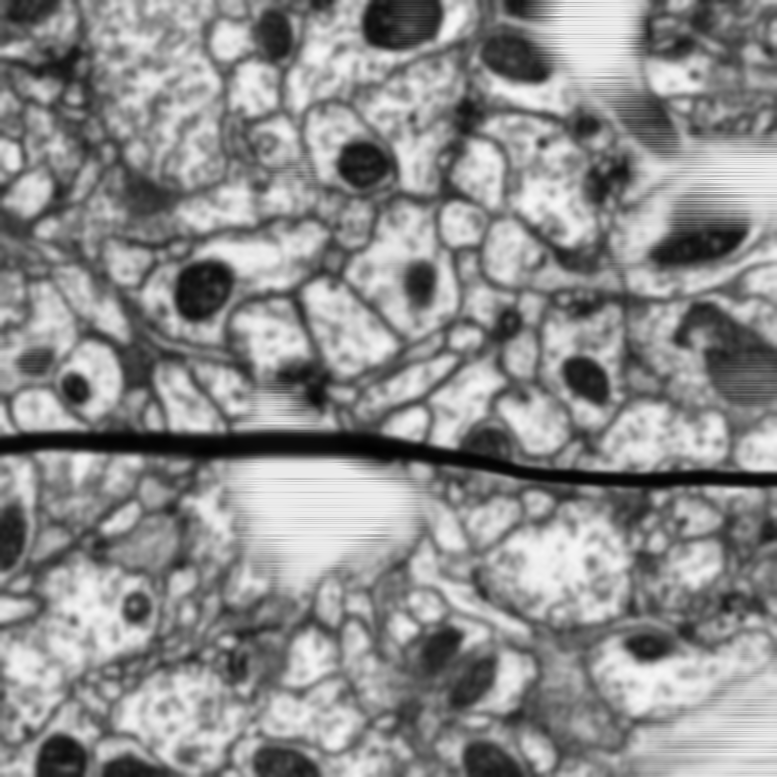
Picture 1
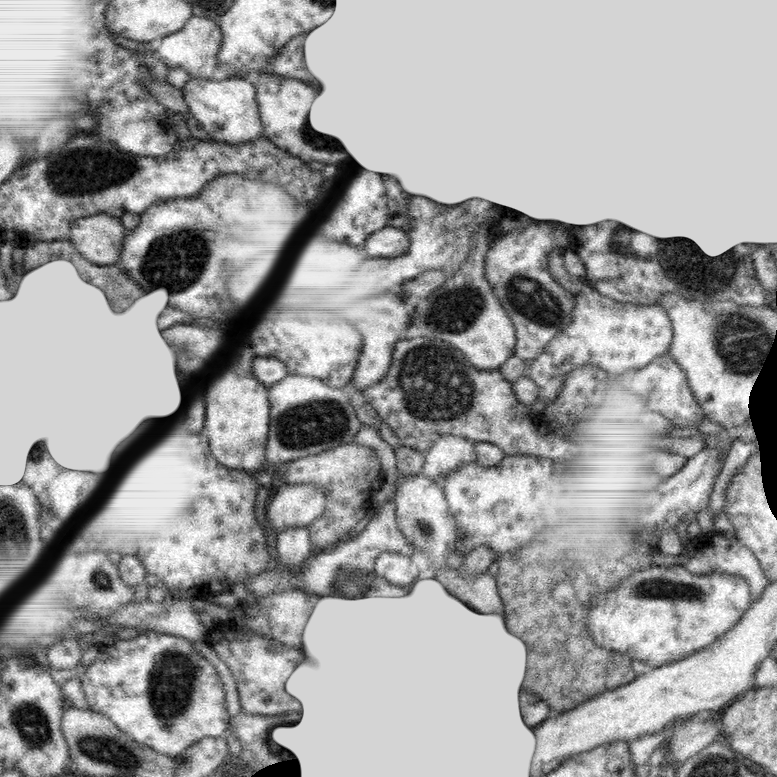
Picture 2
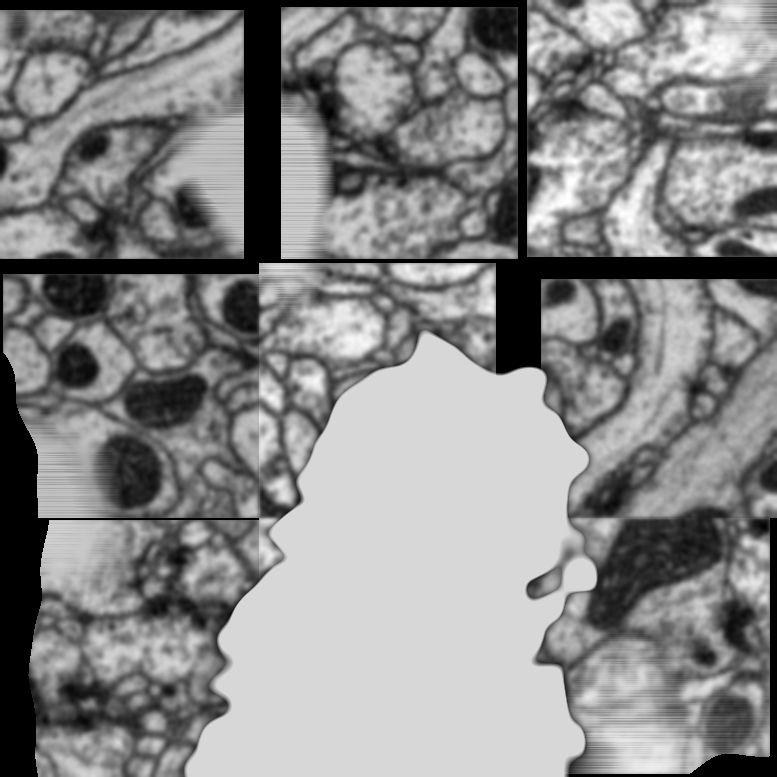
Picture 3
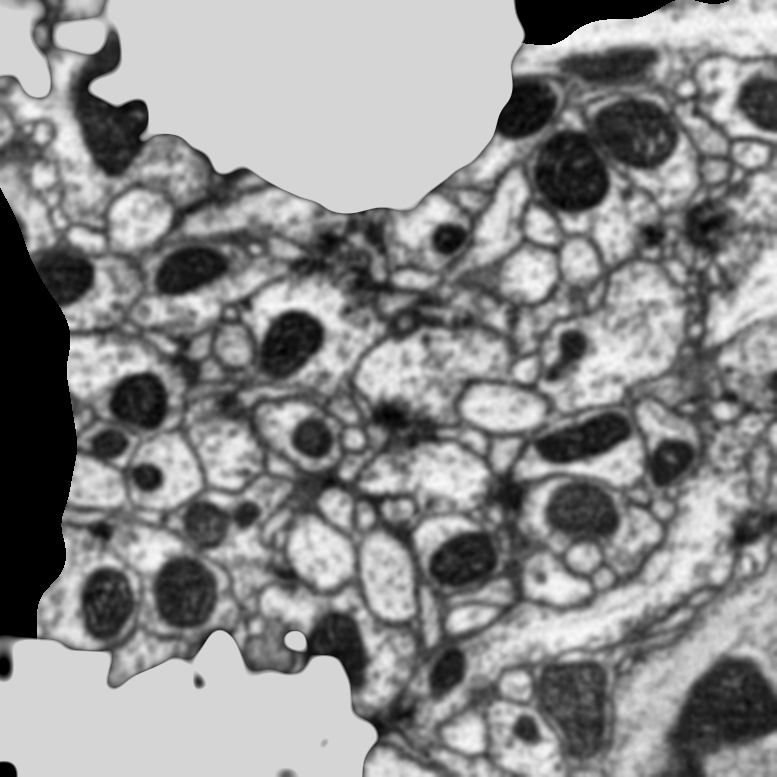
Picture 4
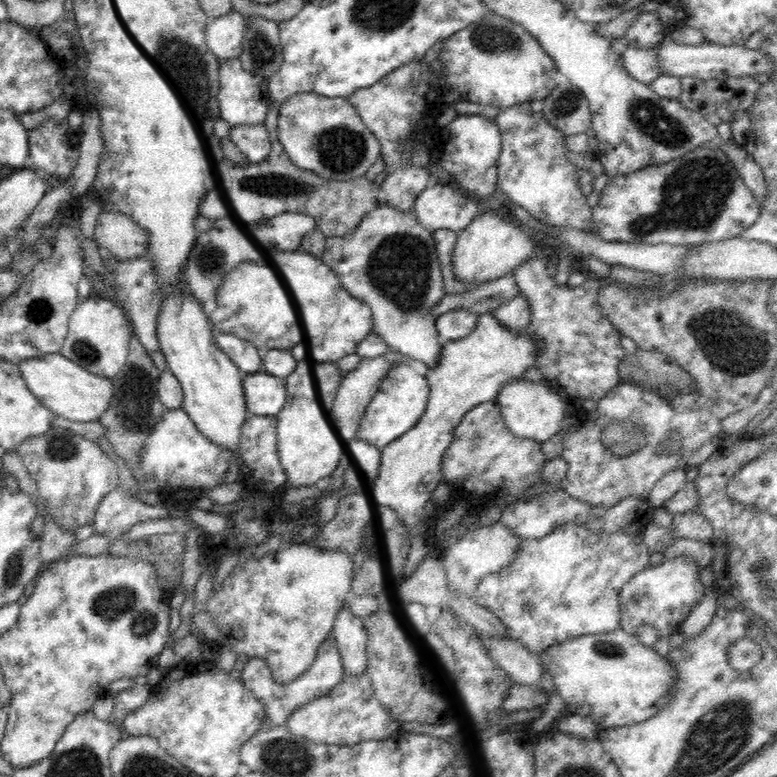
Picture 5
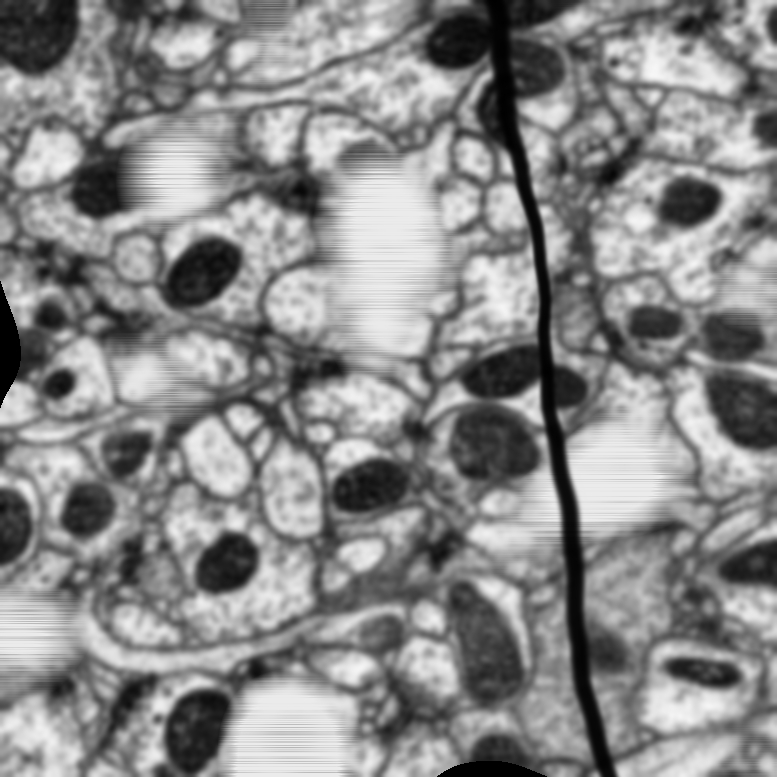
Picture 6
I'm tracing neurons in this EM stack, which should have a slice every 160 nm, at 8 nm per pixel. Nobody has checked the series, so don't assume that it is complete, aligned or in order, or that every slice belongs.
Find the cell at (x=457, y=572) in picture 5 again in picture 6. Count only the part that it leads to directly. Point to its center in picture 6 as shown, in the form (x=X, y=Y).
(x=499, y=502)

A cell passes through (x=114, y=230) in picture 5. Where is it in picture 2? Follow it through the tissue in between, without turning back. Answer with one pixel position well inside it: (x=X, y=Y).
(x=97, y=239)

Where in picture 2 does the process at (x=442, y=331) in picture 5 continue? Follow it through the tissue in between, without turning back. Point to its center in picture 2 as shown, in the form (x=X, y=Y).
(x=389, y=243)

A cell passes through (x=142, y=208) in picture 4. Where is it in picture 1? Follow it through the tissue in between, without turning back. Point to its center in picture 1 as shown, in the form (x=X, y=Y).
(x=35, y=188)

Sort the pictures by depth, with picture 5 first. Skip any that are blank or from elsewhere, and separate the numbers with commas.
5, 1, 2, 6, 4, 3

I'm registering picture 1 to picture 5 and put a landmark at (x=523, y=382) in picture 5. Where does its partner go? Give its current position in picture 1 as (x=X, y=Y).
(x=537, y=404)

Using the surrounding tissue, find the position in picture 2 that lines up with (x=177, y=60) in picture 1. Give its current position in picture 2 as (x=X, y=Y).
(x=113, y=36)

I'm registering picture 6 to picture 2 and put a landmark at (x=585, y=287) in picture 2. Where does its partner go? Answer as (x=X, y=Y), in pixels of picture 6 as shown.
(x=608, y=360)

